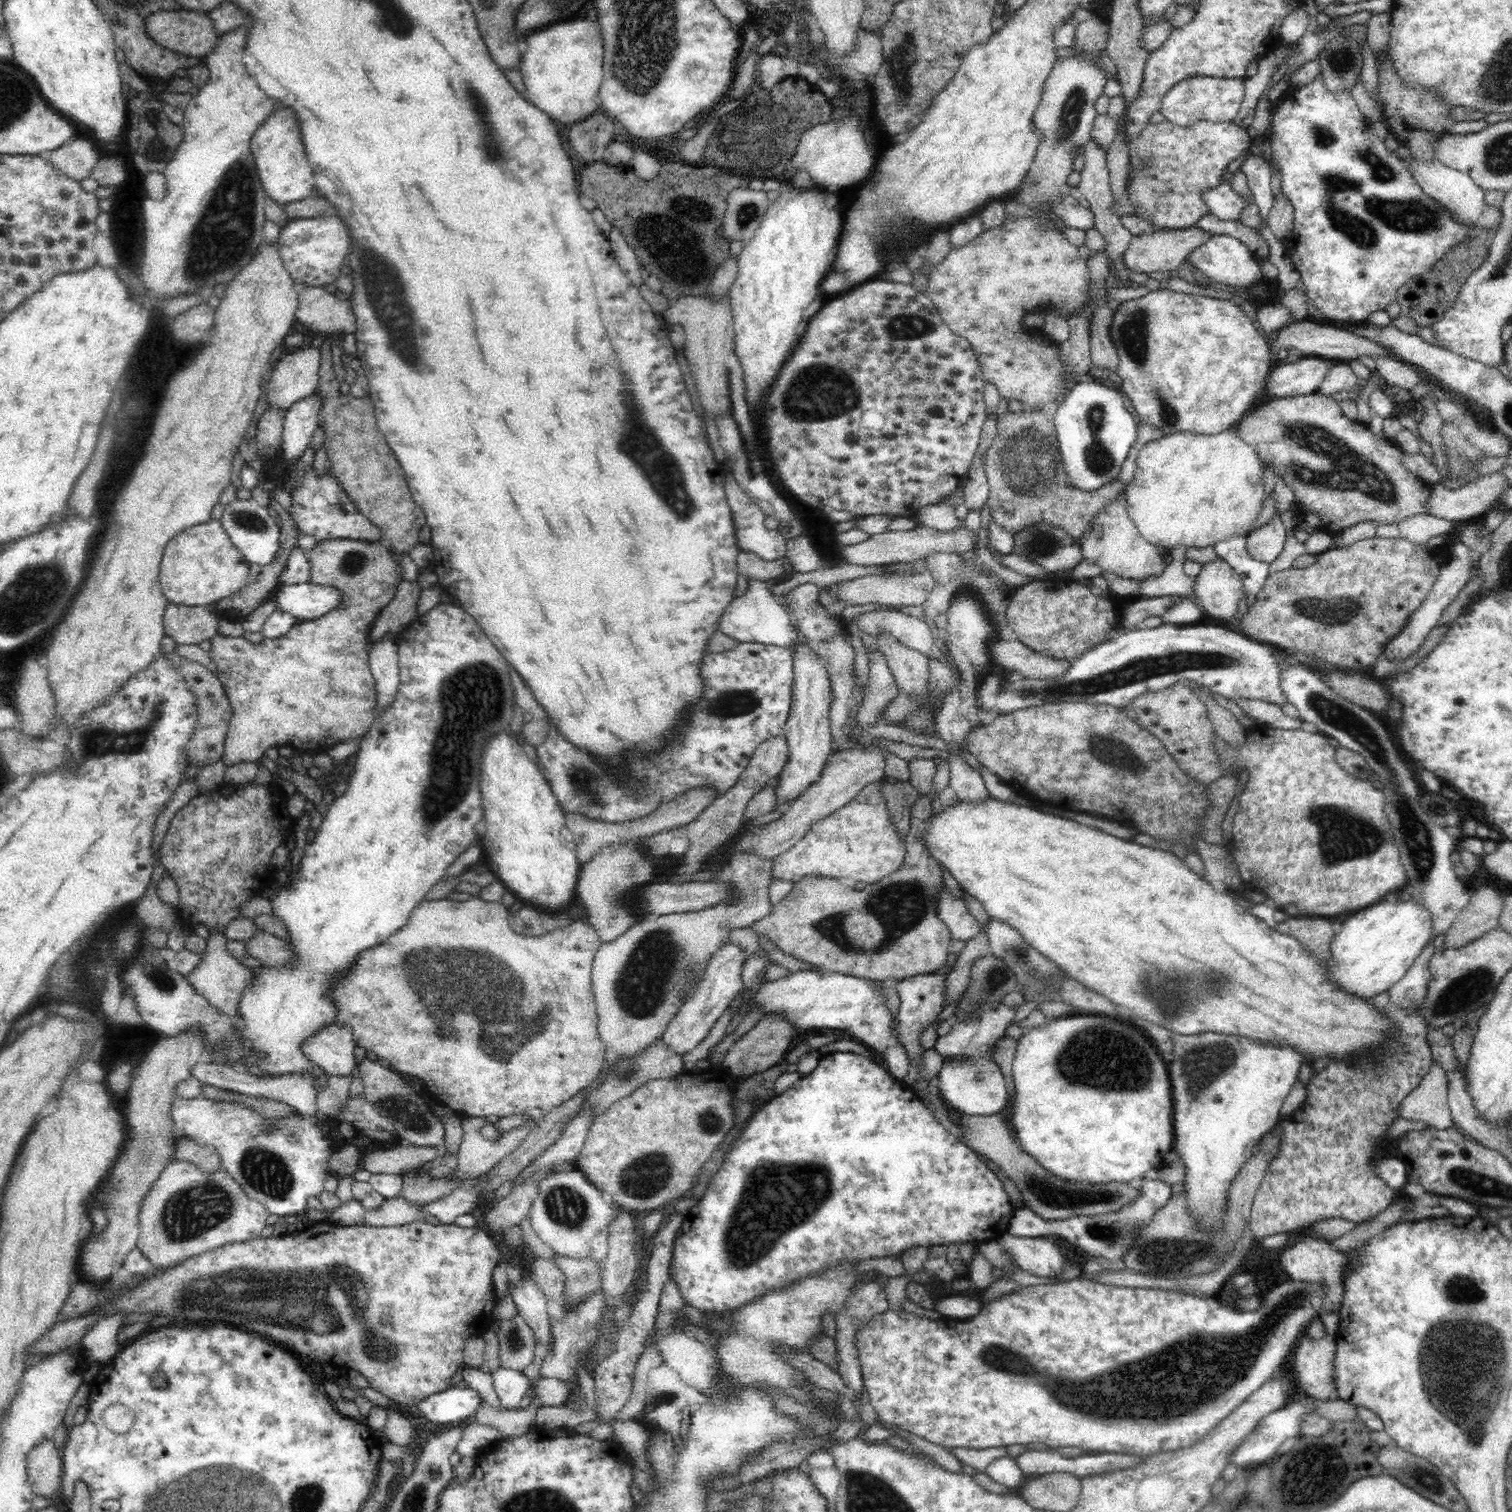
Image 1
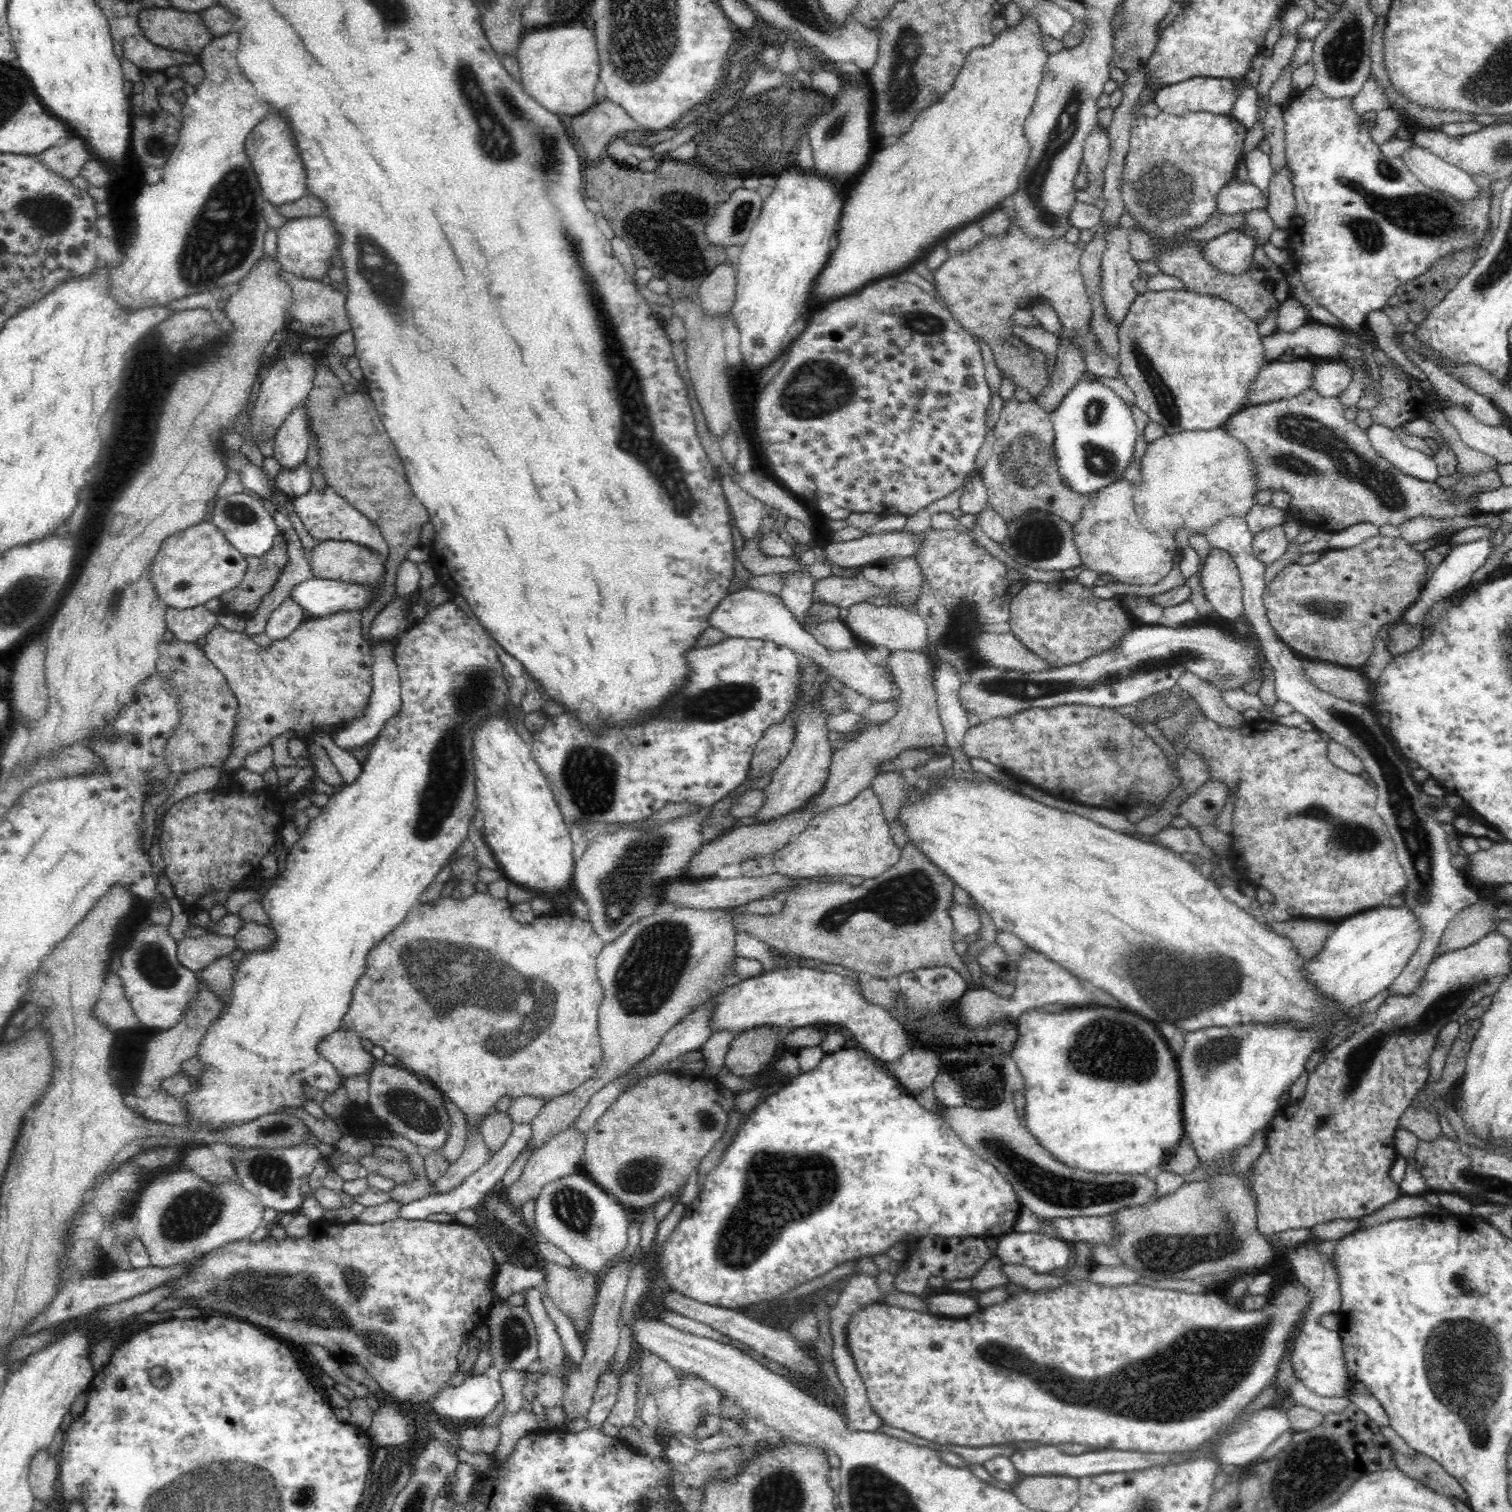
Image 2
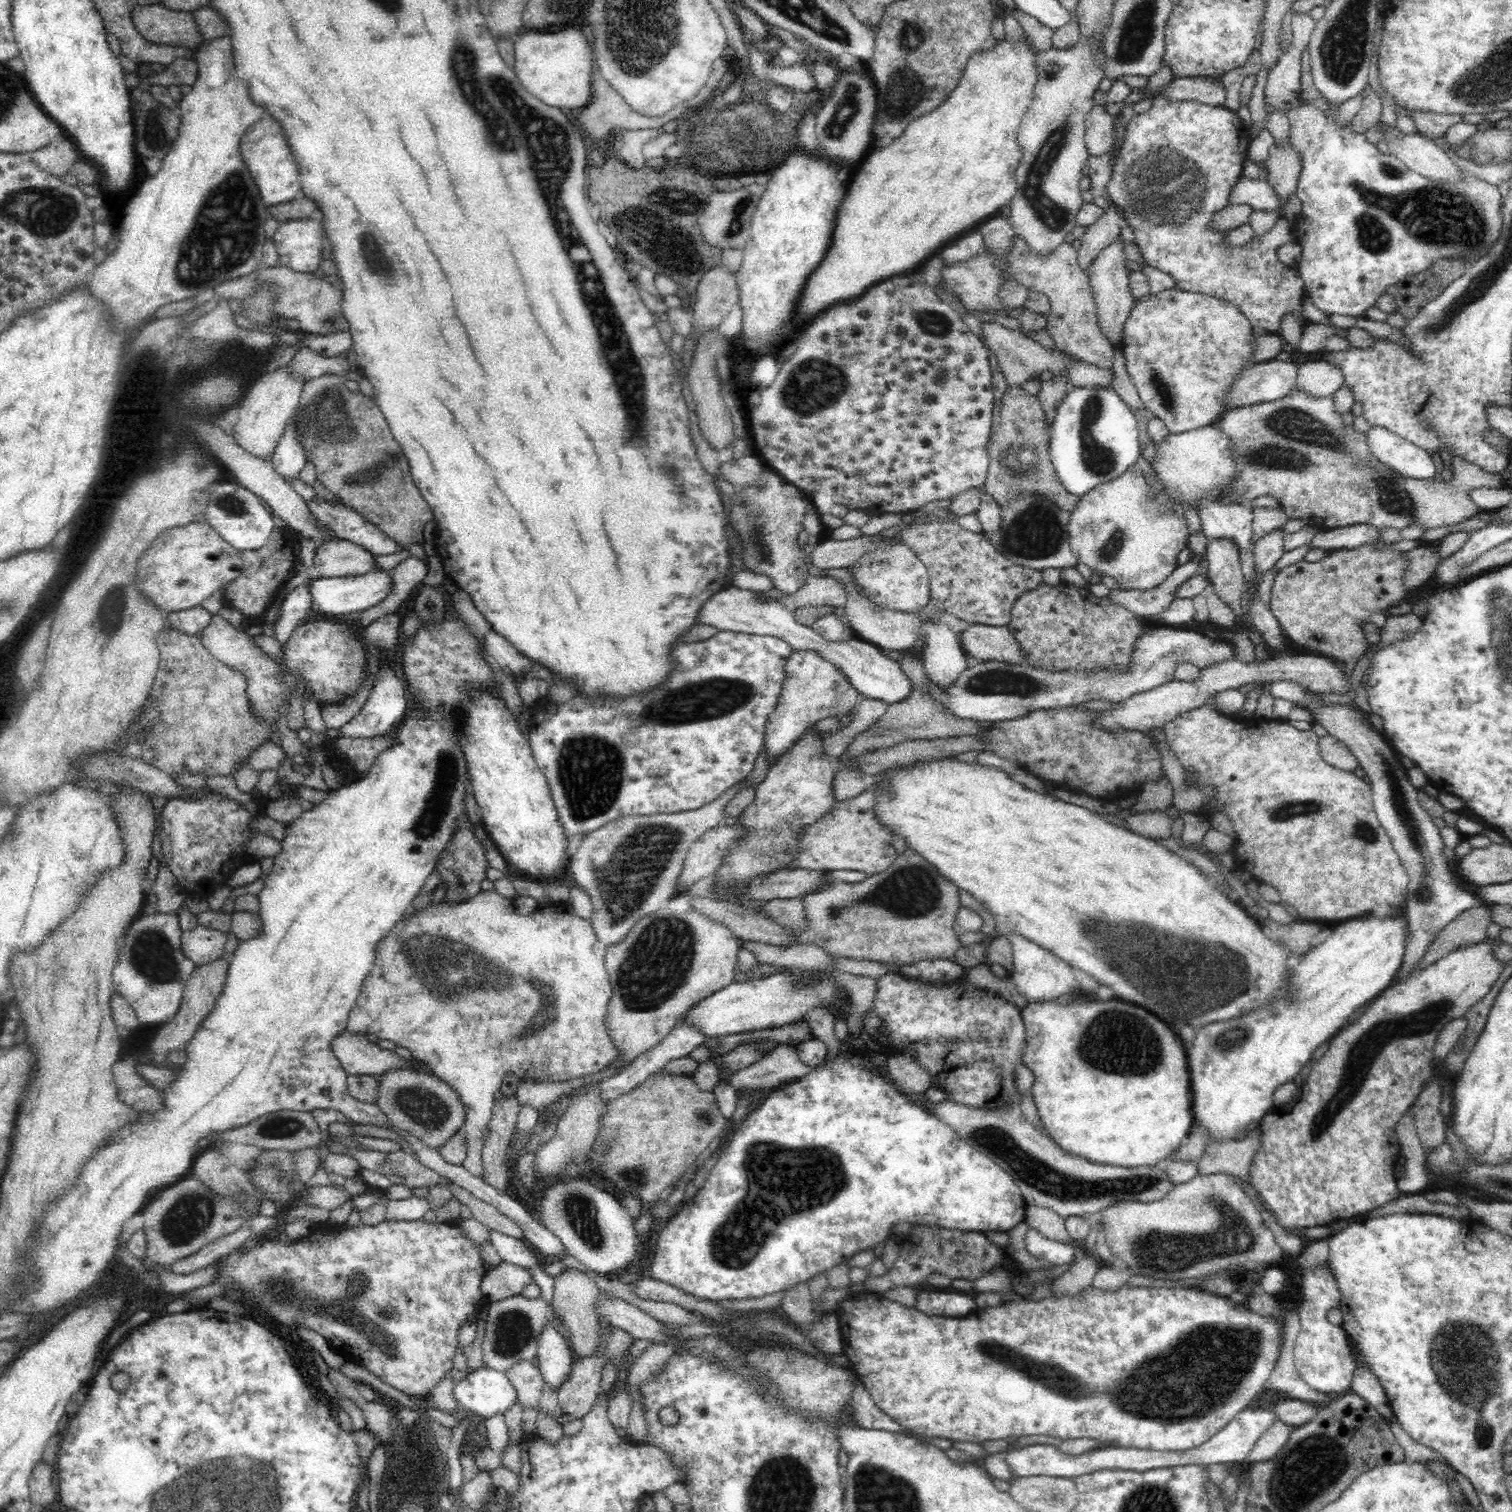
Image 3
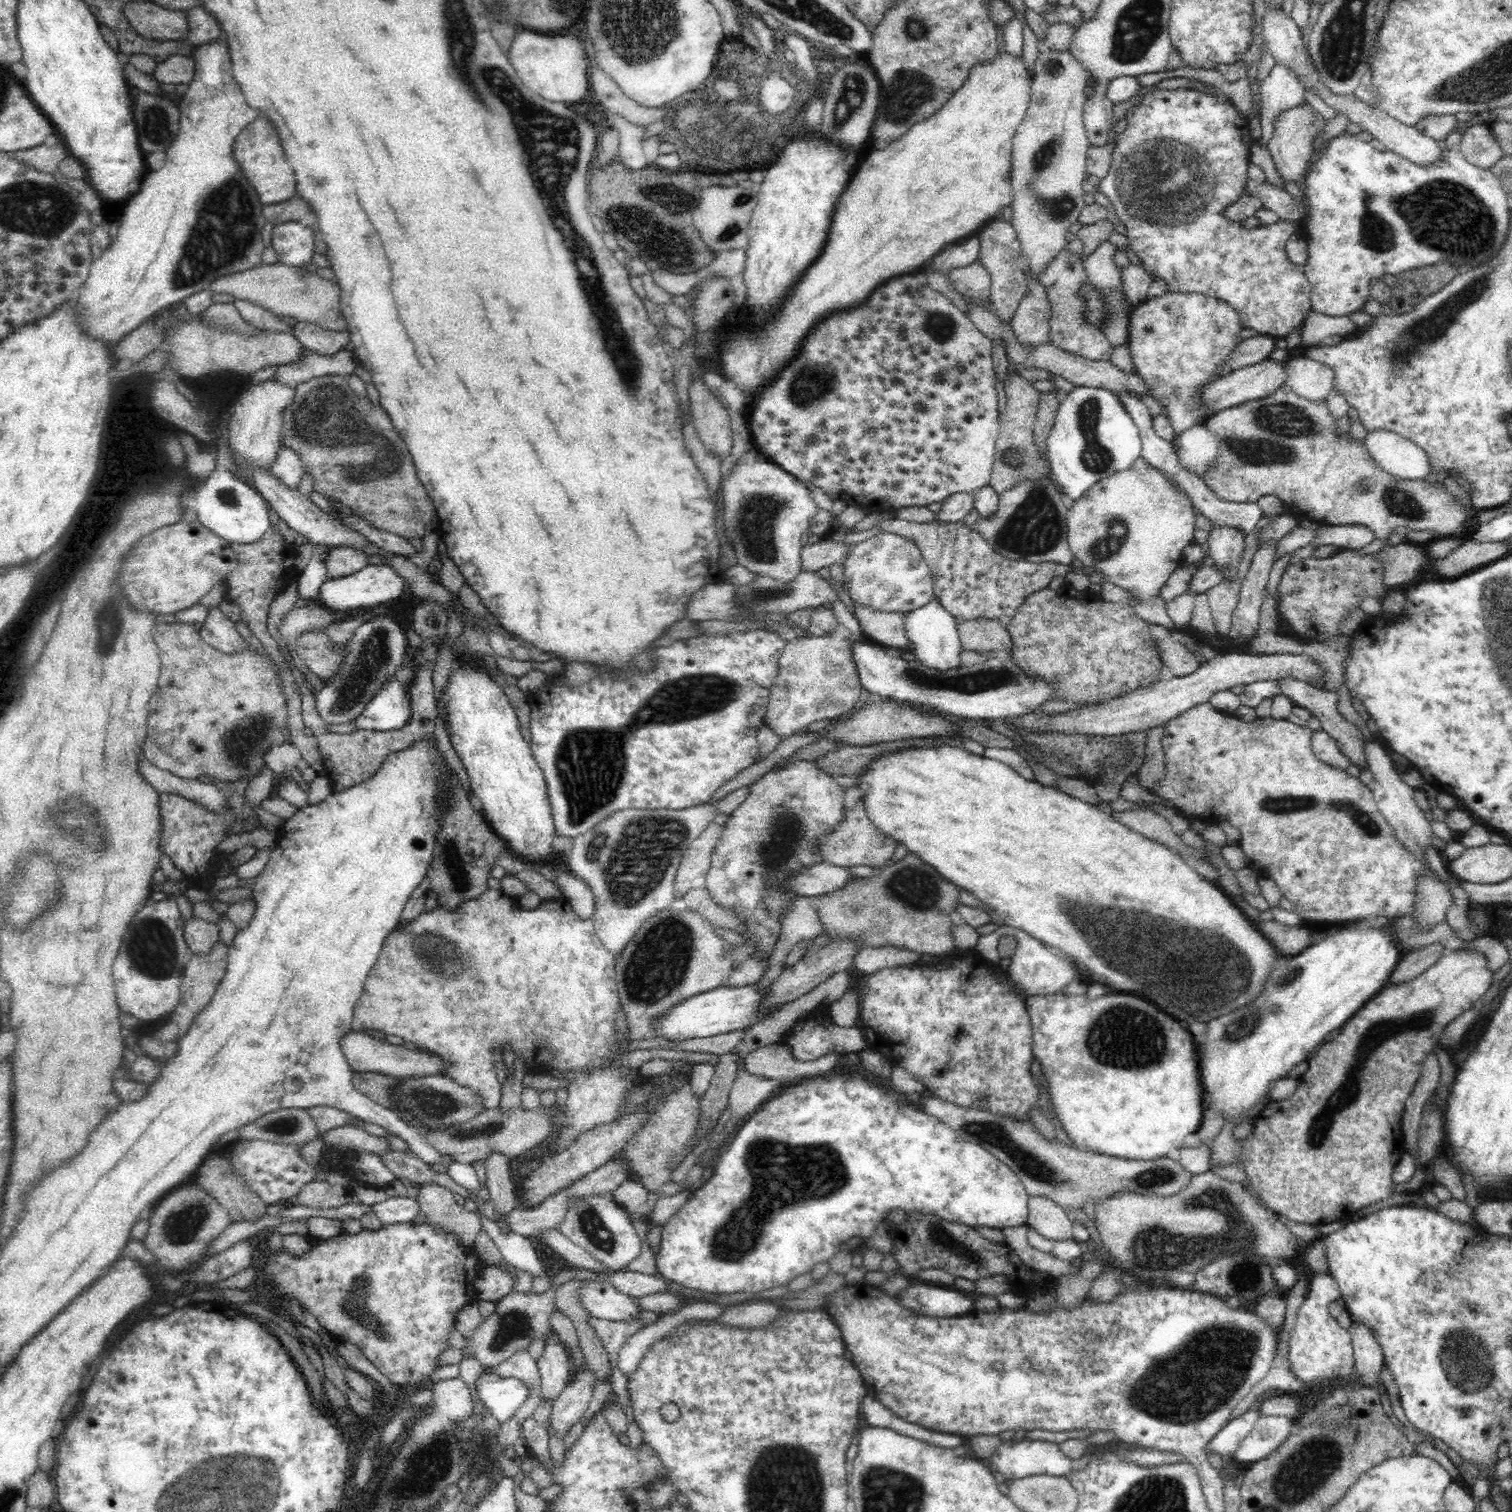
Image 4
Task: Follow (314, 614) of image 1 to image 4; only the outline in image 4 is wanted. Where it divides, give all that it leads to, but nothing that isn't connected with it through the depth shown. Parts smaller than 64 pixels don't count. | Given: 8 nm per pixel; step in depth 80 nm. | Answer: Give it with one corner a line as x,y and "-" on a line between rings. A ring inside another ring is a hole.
366,566
363,570
342,578
326,578
320,586
318,597
320,605
332,611
365,610
373,606
380,606
390,600
398,598
404,591
402,577
397,575
389,566

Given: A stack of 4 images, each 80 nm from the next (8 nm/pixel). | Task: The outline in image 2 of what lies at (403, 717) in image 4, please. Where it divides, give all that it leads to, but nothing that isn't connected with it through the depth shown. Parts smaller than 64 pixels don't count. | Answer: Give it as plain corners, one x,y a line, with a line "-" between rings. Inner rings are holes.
394,641
378,643
371,648
372,660
372,692
370,693
370,704
365,709
359,721
350,723
345,729
336,731
331,737
334,739
334,746
342,751
351,752
352,749
364,747
378,736
382,726
394,716
402,705
400,699
401,680
399,670
395,663

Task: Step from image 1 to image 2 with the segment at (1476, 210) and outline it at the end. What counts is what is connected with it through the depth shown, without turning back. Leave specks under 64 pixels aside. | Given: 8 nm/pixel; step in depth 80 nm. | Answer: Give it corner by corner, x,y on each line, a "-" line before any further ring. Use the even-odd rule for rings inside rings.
1414,140
1401,158
1420,182
1438,193
1452,195
1456,201
1473,199
1479,191
1468,173
1426,151

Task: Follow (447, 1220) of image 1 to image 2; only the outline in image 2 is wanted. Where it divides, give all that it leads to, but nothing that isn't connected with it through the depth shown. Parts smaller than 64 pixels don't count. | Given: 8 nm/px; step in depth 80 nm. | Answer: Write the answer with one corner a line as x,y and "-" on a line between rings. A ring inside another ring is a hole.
518,1123
514,1125
511,1130
511,1135
504,1143
504,1146
500,1148
498,1152
493,1154
493,1157
482,1168
479,1168
474,1174
471,1174
456,1188
446,1192
446,1194
436,1193
420,1200
415,1200
410,1204
401,1206
399,1216
406,1220
426,1220
429,1214
449,1214
454,1216
461,1210
474,1210
476,1206
481,1205
483,1198
492,1190
497,1189
500,1184
502,1176
506,1172
506,1169
514,1162
514,1158
517,1158
518,1152
524,1148
524,1144
528,1142
530,1138
530,1123

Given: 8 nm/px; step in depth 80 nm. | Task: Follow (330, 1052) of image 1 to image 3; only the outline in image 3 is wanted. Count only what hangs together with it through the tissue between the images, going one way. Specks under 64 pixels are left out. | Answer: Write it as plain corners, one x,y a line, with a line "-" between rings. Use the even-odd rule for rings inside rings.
346,1029
331,1042
331,1050
339,1059
347,1075
379,1076
388,1069
418,1070
419,1063
396,1057
392,1051
380,1050
371,1044
362,1033
350,1032

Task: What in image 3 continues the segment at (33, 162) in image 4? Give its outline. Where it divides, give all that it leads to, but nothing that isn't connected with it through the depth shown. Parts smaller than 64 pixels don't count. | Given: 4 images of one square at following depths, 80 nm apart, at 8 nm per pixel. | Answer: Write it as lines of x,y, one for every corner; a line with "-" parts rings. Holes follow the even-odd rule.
65,137
52,139
48,146
27,154
44,172
54,176
66,176
72,165
80,162
82,158
76,152
72,141

